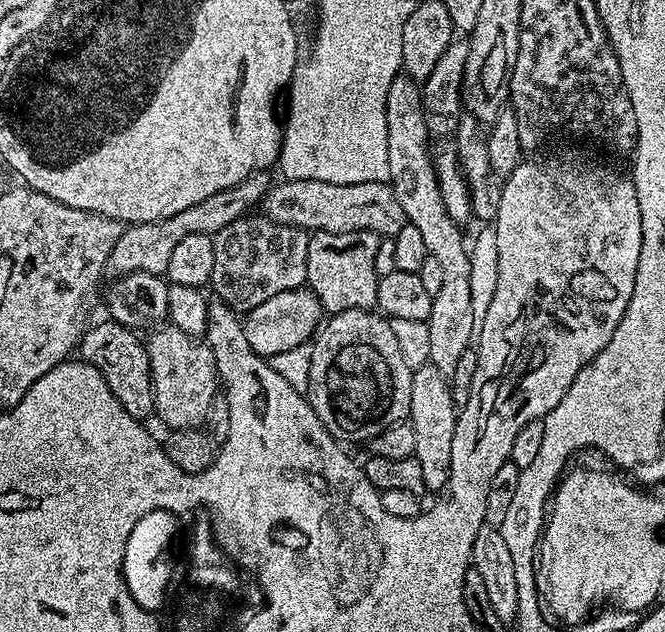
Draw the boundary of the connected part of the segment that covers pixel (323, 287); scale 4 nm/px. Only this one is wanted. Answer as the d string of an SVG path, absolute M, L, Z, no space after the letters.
M313 231L308 237L306 254L306 284L318 298L325 313L335 314L354 310L371 309L378 294L378 277L374 258L378 254L381 237L373 232L328 233Z

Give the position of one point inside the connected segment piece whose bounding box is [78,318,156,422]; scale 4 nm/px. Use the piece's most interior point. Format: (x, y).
(122, 359)

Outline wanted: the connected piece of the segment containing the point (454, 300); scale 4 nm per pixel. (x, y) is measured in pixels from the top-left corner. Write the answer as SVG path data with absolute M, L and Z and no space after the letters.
M396 75L393 82L390 83L389 94L386 96L385 106L386 116L386 143L389 146L389 166L390 174L388 184L398 203L405 211L407 223L414 225L420 233L422 239L426 242L426 250L429 256L432 256L439 262L442 269L442 287L438 294L432 297L432 309L428 321L430 330L430 358L428 363L432 364L443 376L449 378L454 374L454 369L458 367L458 361L462 359L463 352L470 347L471 331L473 330L473 303L470 296L470 256L469 245L464 244L464 238L460 234L461 225L446 214L446 206L442 202L440 193L440 183L436 177L436 166L434 163L433 149L428 149L428 124L424 121L426 109L422 88L417 81L409 76Z

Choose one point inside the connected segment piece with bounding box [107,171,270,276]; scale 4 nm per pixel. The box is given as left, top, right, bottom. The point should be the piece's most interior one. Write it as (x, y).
(146, 247)

